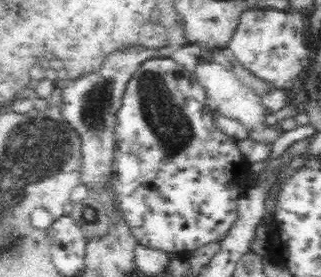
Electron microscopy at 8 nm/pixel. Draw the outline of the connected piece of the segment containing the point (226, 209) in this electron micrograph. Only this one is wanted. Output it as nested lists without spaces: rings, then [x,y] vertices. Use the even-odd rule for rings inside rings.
[[[167,53],[162,56],[155,56],[155,58],[141,61],[140,65],[136,68],[136,71],[132,74],[132,77],[127,81],[120,107],[115,113],[114,122],[114,143],[113,145],[113,157],[111,161],[110,178],[108,184],[112,194],[110,195],[112,200],[116,203],[116,208],[120,213],[122,222],[128,226],[128,229],[132,233],[132,236],[141,243],[141,246],[150,248],[151,250],[161,250],[165,253],[171,251],[210,251],[217,246],[217,243],[226,235],[227,229],[231,226],[234,218],[237,216],[236,200],[242,195],[244,188],[244,175],[250,168],[251,164],[247,162],[247,159],[241,153],[239,143],[236,138],[231,137],[223,131],[221,126],[217,124],[216,116],[211,118],[193,118],[193,116],[201,116],[201,112],[189,112],[189,108],[181,106],[179,102],[175,102],[175,98],[169,96],[169,90],[165,86],[165,68],[173,68],[176,57]]]

